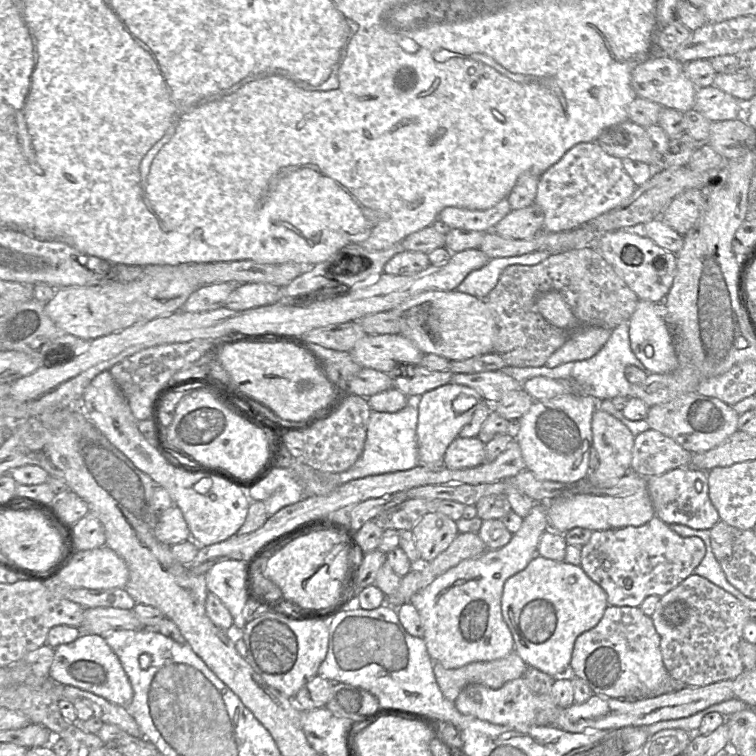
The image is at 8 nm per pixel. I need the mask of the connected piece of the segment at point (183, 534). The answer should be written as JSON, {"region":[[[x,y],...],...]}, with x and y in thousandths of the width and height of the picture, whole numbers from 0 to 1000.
{"region":[[[235,669],[225,671],[209,684],[205,709],[222,722],[254,713],[242,679]]]}

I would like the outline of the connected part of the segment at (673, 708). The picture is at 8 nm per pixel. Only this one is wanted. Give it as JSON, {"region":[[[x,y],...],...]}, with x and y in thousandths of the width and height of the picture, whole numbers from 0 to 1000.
{"region":[[[956,899],[934,907],[905,909],[898,914],[845,926],[784,918],[772,930],[759,930],[743,938],[733,959],[729,960],[755,970],[771,968],[775,964],[811,966],[827,960],[857,960],[872,954],[907,950],[968,923],[971,923],[970,899]]]}

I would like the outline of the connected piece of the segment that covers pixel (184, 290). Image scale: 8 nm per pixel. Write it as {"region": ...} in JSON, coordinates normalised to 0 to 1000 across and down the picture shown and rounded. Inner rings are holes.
{"region":[[[194,351],[189,354],[188,365],[172,374],[144,372],[131,378],[75,382],[71,394],[60,402],[60,413],[77,434],[122,451],[179,429],[235,413],[251,390],[265,381],[254,378],[241,366],[239,353]]]}

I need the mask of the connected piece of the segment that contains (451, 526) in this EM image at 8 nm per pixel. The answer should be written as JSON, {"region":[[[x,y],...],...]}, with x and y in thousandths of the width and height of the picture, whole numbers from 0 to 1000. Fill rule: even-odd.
{"region":[[[567,677],[545,700],[557,745],[589,729],[606,708],[603,689],[582,677]]]}

